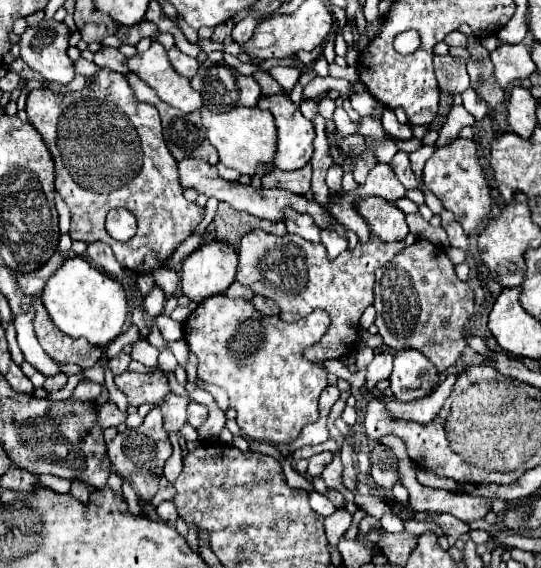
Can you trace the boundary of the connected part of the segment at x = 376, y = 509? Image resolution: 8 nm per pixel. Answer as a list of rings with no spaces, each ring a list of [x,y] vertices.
[[[356,495],[353,500],[354,504],[359,508],[366,510],[366,512],[377,519],[381,519],[381,517],[386,513],[391,511],[391,507],[378,500],[377,498],[371,495]]]

